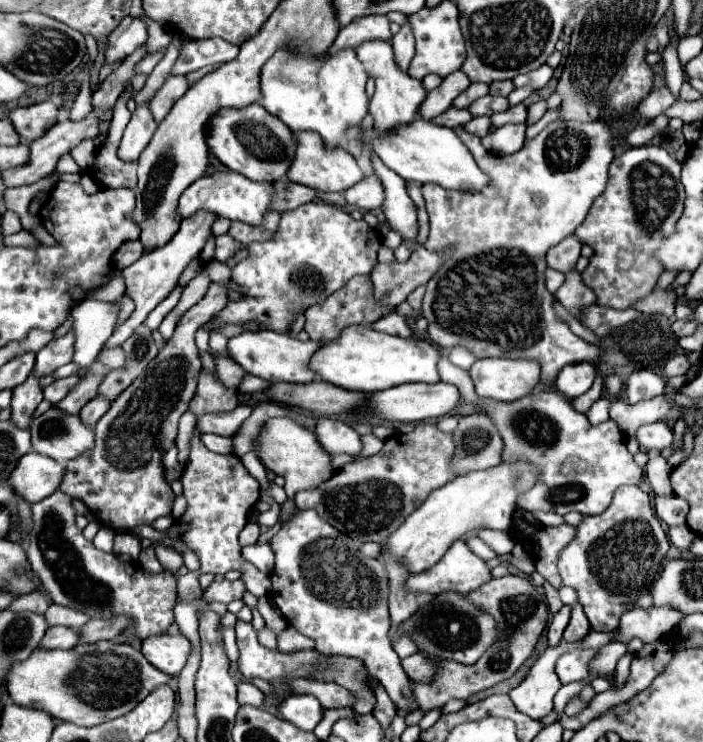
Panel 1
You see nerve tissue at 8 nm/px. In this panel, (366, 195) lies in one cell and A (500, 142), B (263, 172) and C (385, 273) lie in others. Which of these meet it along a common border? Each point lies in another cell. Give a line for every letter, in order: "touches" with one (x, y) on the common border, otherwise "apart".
A: apart
B: apart
C: apart

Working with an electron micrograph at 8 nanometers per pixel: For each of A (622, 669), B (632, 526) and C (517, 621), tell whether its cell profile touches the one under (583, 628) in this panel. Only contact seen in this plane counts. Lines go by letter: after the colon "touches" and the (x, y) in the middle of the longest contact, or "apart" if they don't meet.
A: apart
B: touches (585, 614)
C: apart

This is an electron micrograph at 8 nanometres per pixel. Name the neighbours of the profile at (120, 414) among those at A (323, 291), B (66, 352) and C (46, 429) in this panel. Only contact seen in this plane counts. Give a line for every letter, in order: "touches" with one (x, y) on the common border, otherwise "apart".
A: touches (218, 311)
B: apart
C: touches (86, 451)

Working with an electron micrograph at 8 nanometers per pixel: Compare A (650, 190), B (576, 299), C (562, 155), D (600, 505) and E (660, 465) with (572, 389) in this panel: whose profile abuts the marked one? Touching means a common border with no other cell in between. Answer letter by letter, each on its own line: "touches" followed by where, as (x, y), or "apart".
A: apart
B: apart
C: touches (575, 363)
D: touches (561, 394)
E: apart

